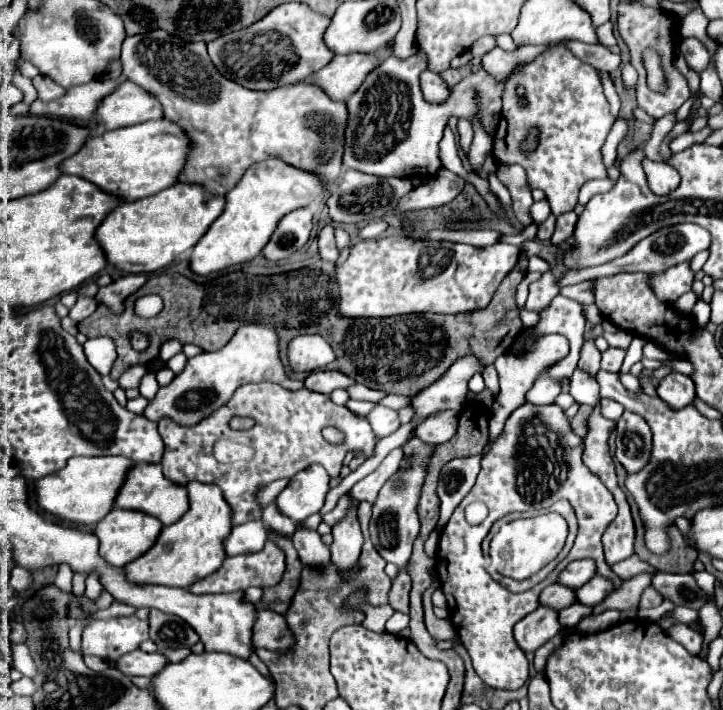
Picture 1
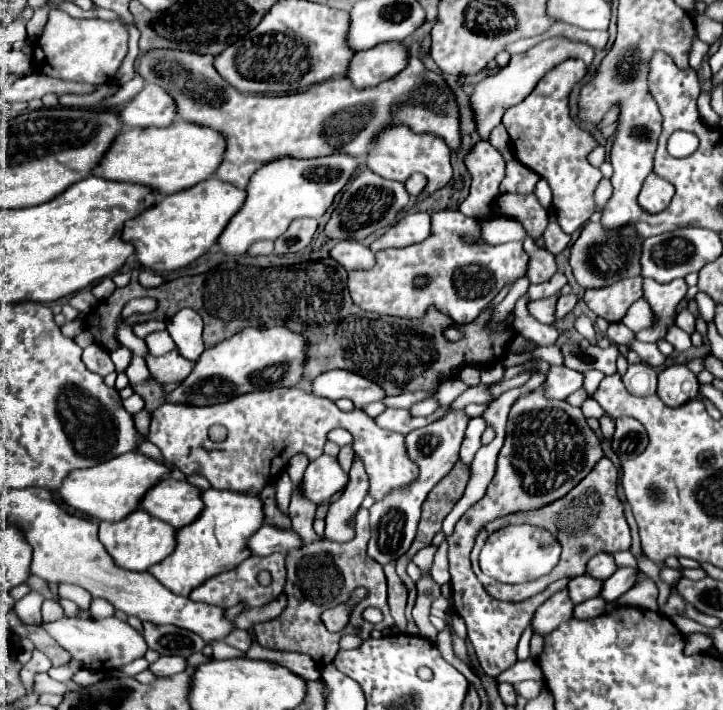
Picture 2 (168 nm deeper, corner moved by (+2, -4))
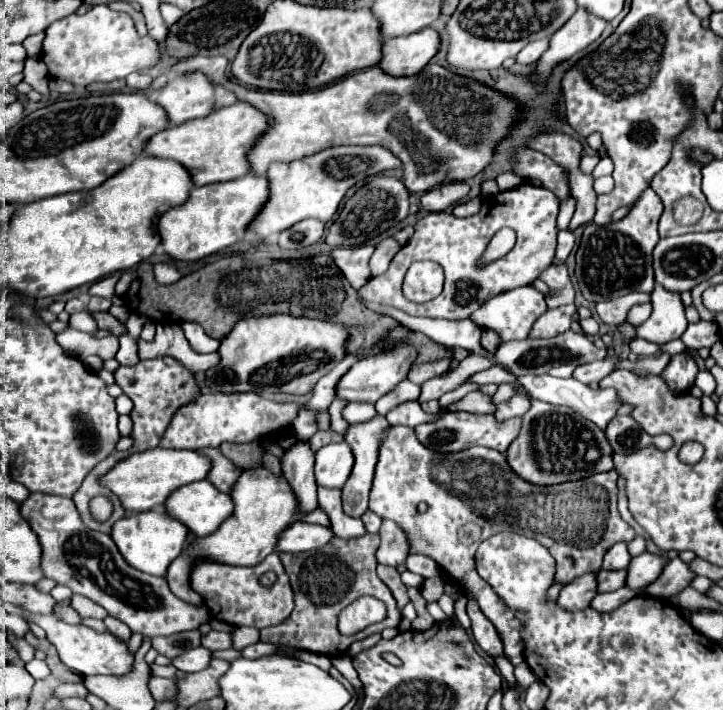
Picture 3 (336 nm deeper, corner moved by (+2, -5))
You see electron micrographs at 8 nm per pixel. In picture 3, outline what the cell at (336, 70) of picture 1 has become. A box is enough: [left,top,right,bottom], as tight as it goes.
[379,29,439,77]

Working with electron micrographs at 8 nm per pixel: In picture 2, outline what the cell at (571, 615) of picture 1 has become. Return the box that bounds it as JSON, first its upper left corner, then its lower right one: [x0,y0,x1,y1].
[575,596,605,620]

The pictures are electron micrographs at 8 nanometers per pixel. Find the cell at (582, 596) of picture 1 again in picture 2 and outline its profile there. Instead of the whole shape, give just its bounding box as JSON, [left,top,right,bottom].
[601,568,639,602]

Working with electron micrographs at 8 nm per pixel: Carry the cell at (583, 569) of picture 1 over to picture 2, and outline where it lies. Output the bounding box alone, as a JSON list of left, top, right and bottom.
[587,552,617,580]

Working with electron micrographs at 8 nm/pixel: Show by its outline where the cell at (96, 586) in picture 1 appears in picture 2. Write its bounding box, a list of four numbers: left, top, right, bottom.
[89,598,115,618]

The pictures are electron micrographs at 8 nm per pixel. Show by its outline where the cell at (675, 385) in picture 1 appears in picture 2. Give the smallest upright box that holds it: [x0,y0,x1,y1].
[657,364,699,406]

